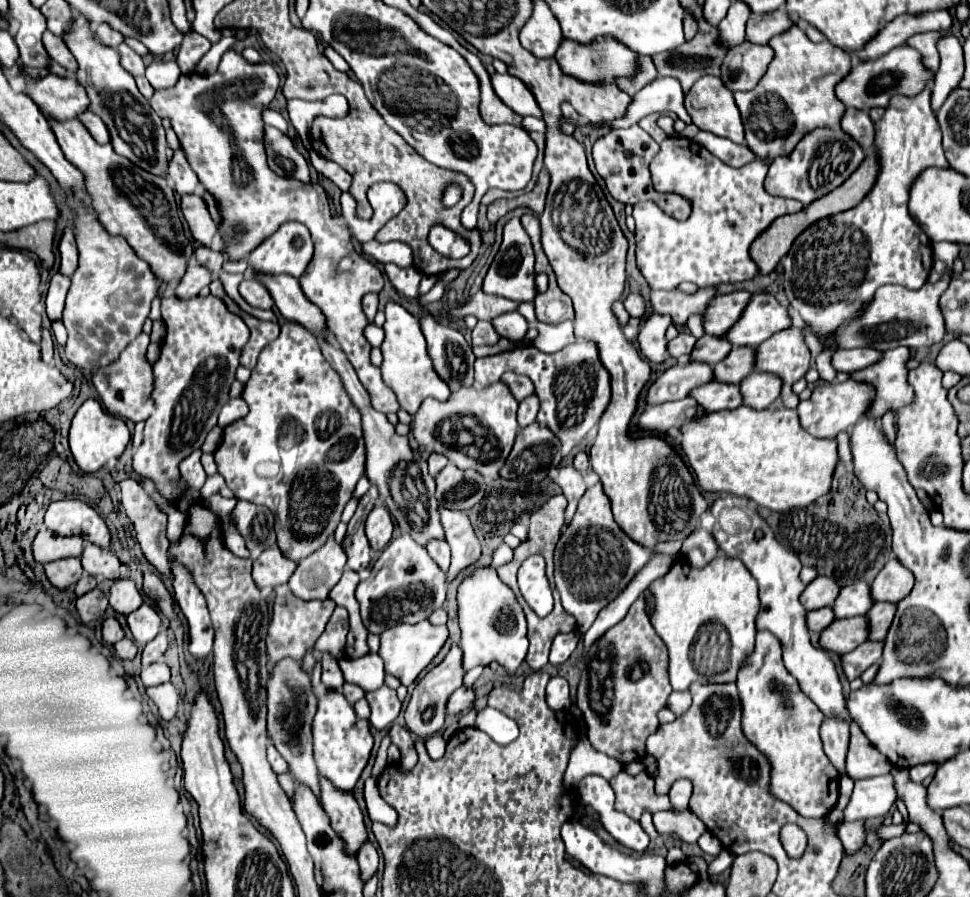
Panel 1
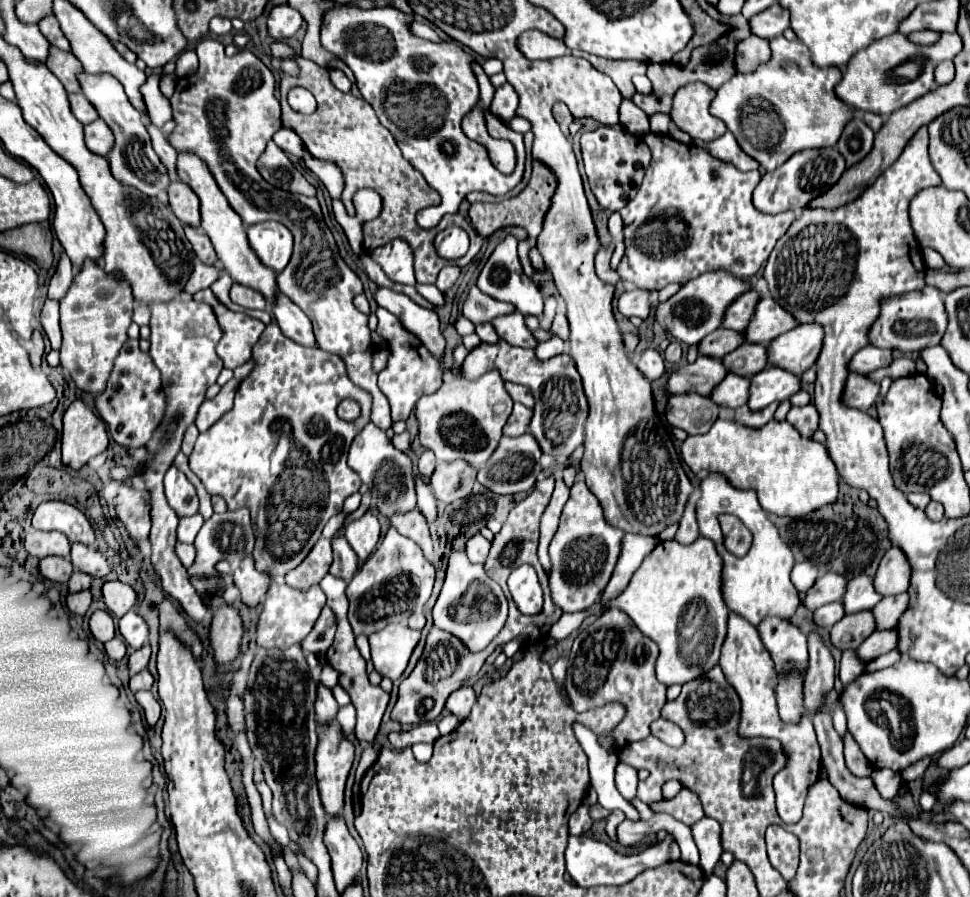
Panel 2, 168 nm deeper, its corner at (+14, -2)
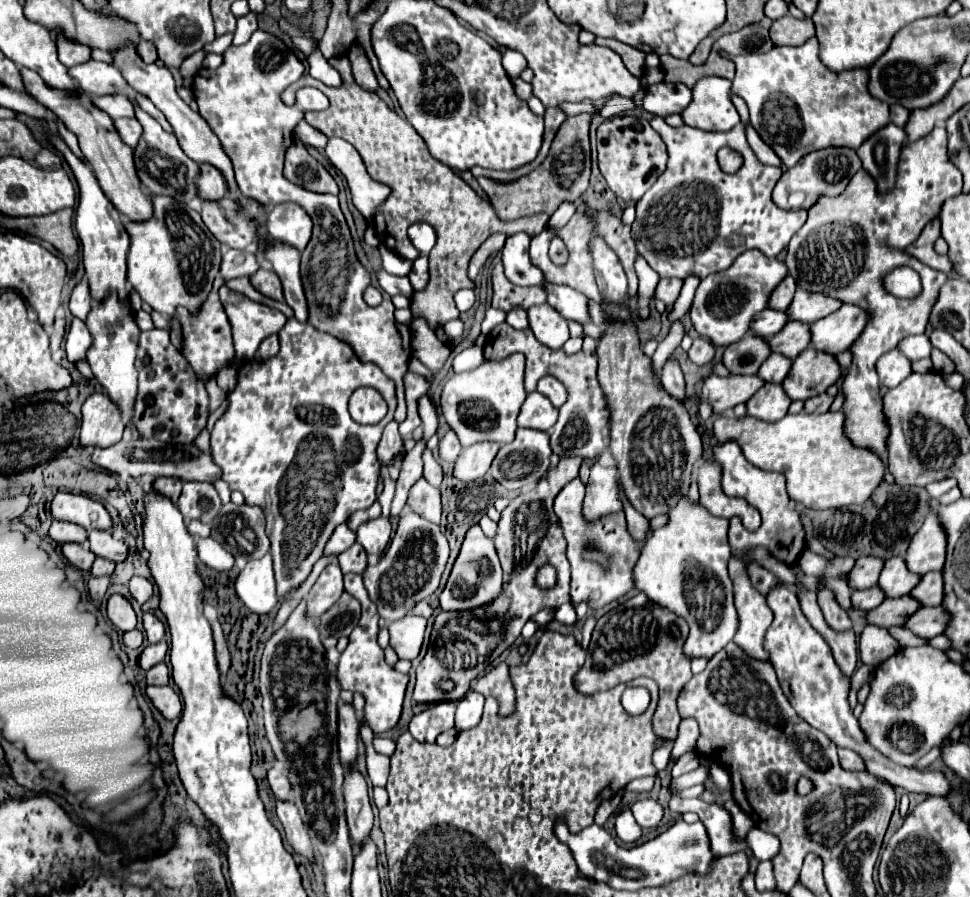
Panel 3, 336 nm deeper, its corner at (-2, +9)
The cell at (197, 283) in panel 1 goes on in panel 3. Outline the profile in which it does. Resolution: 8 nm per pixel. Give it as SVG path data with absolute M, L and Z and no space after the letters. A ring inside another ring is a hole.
M228 250L222 254L222 264L220 264L220 276L224 280L238 278L238 276L252 276L258 270L256 256L248 250Z

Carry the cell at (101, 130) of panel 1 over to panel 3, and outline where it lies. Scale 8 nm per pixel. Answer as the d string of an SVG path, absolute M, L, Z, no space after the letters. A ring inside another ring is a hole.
M116 118L114 128L116 128L116 132L124 144L128 144L130 148L134 148L138 144L140 124L136 118Z

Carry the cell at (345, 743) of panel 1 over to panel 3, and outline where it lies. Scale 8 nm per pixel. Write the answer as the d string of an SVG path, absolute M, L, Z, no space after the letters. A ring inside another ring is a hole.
M356 766L348 768L344 774L344 800L346 800L350 838L354 846L360 846L370 836L374 816L370 808L368 790L366 790L366 780Z

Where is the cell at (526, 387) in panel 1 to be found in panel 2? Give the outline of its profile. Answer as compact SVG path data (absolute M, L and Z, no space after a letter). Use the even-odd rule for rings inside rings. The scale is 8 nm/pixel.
M506 383L506 391L510 393L512 401L518 401L518 403L526 405L528 409L534 407L534 397L532 397L532 393L528 391L528 387L524 387L524 385L514 385L514 383Z

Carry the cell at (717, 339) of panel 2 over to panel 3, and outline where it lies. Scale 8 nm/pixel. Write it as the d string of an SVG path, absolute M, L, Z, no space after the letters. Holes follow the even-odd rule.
M766 308L764 312L754 316L754 320L750 324L750 332L754 336L768 338L768 336L774 336L786 322L788 322L788 318L784 316L784 312L772 312Z

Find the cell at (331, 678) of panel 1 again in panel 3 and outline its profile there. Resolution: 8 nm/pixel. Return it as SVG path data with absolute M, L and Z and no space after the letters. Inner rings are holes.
M340 702L338 704L338 748L340 748L340 758L346 766L354 764L356 760L358 728L360 722L356 718L354 706L348 702Z

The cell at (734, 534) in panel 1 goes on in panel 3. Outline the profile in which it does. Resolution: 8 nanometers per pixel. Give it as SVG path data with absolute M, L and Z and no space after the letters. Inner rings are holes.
M726 442L722 446L714 448L714 460L722 466L722 490L726 496L738 496L744 498L748 504L752 504L760 516L762 516L762 526L756 532L748 532L742 522L738 518L730 520L730 548L732 548L732 556L738 558L744 564L744 570L752 582L752 586L762 594L768 596L768 592L776 586L780 586L780 578L776 574L772 574L768 568L760 566L756 560L750 560L748 554L754 548L766 548L768 554L776 560L780 560L786 566L796 566L800 554L806 550L806 530L804 530L804 522L802 516L796 510L790 510L790 498L786 494L786 486L784 486L784 474L778 472L764 472L752 464L748 464L744 460L744 454L740 452L740 446L736 446L736 442Z

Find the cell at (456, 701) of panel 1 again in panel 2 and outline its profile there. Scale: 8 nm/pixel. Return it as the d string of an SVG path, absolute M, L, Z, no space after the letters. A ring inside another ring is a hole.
M460 687L458 691L454 691L450 697L448 697L448 703L446 703L446 709L450 713L454 713L456 717L460 719L466 719L472 705L476 701L476 693L472 687Z

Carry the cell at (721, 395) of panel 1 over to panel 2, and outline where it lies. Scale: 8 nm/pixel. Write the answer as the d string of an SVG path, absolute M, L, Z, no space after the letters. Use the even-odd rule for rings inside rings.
M732 373L710 393L710 399L720 407L736 409L748 403L748 387L750 387L750 377Z

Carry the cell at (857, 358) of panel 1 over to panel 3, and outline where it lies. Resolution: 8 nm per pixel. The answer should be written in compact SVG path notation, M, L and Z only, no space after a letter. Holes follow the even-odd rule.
M908 336L904 340L900 340L900 344L896 346L898 352L902 352L908 360L922 360L922 358L928 358L930 356L930 350L932 350L932 344L926 336Z

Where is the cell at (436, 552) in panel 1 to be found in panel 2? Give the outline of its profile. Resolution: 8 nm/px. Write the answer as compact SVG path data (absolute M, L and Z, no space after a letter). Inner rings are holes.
M412 509L412 511L406 511L406 513L396 513L396 515L390 517L390 521L402 535L420 543L424 555L428 559L432 559L432 539L430 539L428 523L426 523L424 515L420 515L418 509Z

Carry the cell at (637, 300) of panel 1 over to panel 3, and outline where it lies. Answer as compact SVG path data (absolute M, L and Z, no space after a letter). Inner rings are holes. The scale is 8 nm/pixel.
M660 278L658 286L656 286L656 292L654 292L654 298L662 300L666 306L672 306L676 302L676 298L678 298L680 288L682 288L682 280Z

